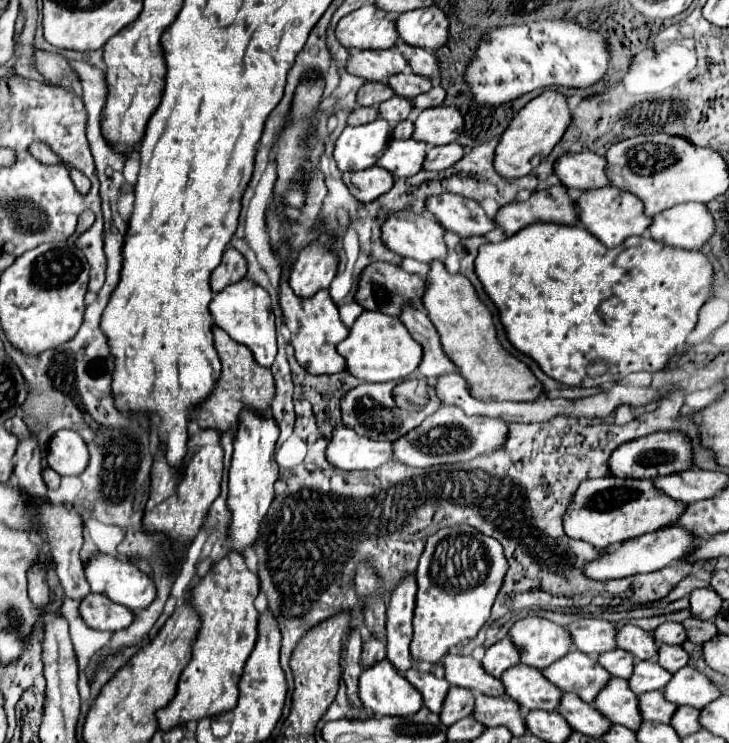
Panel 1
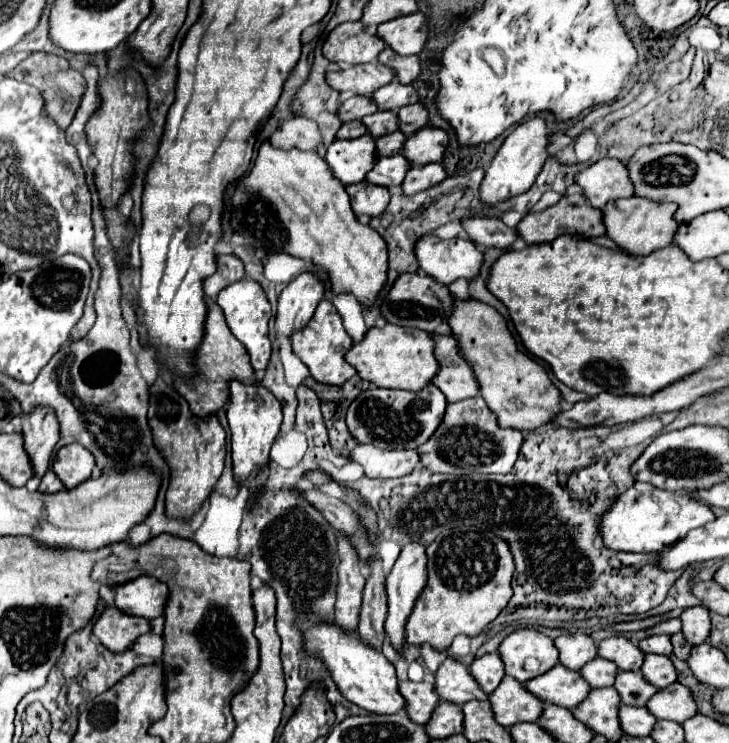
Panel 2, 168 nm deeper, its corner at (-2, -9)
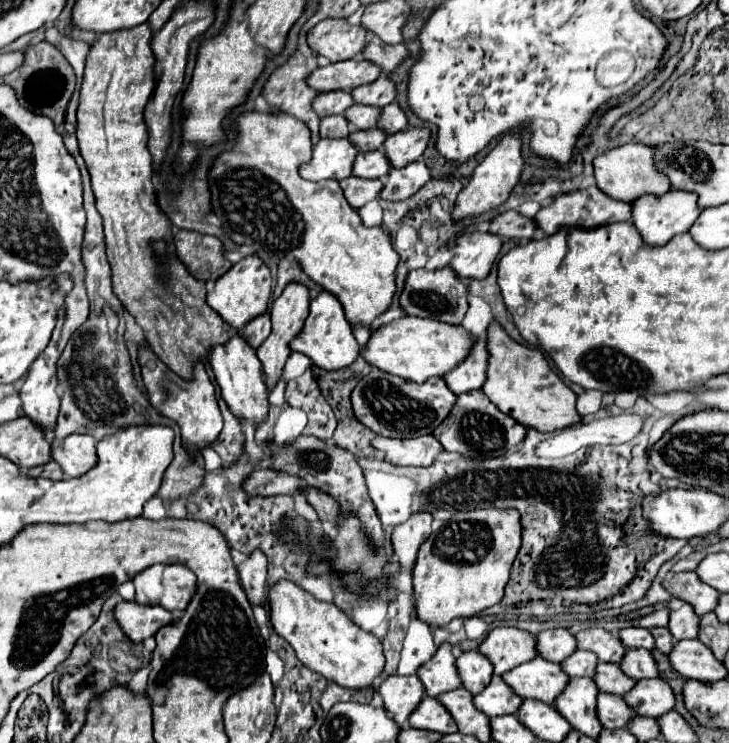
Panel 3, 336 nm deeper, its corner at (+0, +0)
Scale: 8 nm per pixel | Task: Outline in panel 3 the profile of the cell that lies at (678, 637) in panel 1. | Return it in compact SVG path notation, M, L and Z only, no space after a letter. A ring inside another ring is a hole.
M629 627L621 631L621 641L625 647L645 647L653 649L653 635L649 629L641 627Z

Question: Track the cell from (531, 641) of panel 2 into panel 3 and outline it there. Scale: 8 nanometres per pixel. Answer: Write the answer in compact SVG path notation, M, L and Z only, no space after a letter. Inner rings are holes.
M497 627L479 645L481 653L493 663L495 673L503 675L513 667L539 657L535 637L517 627Z

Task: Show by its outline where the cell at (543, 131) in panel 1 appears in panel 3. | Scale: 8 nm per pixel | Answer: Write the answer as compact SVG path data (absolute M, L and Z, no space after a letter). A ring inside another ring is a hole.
M519 133L505 135L489 151L489 155L475 167L469 183L463 187L463 191L457 197L457 205L455 205L455 211L453 211L453 219L463 219L463 217L469 217L469 215L479 215L479 213L485 213L485 211L495 209L501 203L505 203L509 199L513 187L519 183L519 177L521 177L523 167L525 167L525 161L523 161L521 135Z

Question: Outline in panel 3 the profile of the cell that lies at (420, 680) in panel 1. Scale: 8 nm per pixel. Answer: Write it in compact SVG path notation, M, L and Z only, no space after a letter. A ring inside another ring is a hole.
M391 675L377 687L377 691L385 701L385 709L393 713L401 727L407 727L409 715L417 709L425 695L425 687L417 675Z

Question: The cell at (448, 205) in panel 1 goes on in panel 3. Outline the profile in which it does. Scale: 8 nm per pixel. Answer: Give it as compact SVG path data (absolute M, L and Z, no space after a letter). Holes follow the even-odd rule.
M505 211L501 215L497 215L491 225L489 225L489 233L505 237L505 239L521 239L521 241L529 241L535 233L535 221L531 221L529 217L519 215L517 211Z

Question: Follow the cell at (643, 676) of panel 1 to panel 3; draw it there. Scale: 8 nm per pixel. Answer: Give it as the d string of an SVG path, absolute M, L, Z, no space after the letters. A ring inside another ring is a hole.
M599 663L595 683L597 683L599 691L613 693L613 695L625 695L633 689L633 685L637 681L633 681L633 679L629 679L629 675L621 673L621 667L615 663Z

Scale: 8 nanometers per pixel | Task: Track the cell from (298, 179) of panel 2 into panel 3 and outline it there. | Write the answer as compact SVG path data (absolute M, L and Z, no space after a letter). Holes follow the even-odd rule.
M245 113L241 115L239 119L239 141L237 145L231 149L231 151L225 151L221 153L217 159L215 159L215 165L211 167L209 171L209 185L211 185L211 203L213 203L213 213L221 219L221 225L225 229L225 233L237 243L237 245L243 245L251 251L267 251L267 253L273 253L273 255L283 255L283 253L291 253L303 267L303 271L319 285L323 285L329 293L333 293L339 303L343 305L345 309L345 315L347 315L347 321L349 323L361 323L361 325L367 325L371 327L373 321L377 319L377 315L381 315L383 311L389 309L391 305L391 299L393 299L393 293L395 293L395 267L399 263L399 255L393 251L393 245L391 245L391 235L385 233L383 227L367 227L363 225L363 221L359 219L359 213L355 209L349 207L343 191L341 191L341 185L339 181L335 179L325 179L325 181L319 181L319 183L313 183L313 181L307 181L307 179L301 179L299 175L299 167L301 163L309 163L309 155L313 153L313 143L311 143L311 131L305 123L297 121L295 117L291 115L285 115L285 113L279 113L279 115L265 115L265 113Z

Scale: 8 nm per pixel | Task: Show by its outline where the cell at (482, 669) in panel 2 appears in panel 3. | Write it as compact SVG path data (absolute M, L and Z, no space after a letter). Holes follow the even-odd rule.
M477 649L463 653L457 659L457 669L459 669L459 677L463 681L463 687L467 691L471 691L473 695L481 693L489 685L491 675L493 675L493 665Z

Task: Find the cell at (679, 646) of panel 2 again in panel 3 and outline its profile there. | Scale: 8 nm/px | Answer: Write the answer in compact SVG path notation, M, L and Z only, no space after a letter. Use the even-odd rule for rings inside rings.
M667 627L653 629L653 637L655 637L655 647L659 647L663 653L669 655L669 651L673 649L673 635L667 631Z

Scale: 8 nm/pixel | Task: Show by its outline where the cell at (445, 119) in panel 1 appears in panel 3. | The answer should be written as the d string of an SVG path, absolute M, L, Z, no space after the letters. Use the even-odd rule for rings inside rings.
M409 127L401 133L393 133L385 141L387 159L395 169L405 167L423 155L423 151L429 145L429 139L431 139L431 131L425 127Z

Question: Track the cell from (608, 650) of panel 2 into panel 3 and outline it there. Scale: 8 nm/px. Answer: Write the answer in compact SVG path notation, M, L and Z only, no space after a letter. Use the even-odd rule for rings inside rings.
M585 629L585 631L579 631L575 637L577 637L579 649L597 653L599 661L621 663L623 655L627 651L625 645L621 643L621 639L615 637L615 635L611 635L605 629Z

